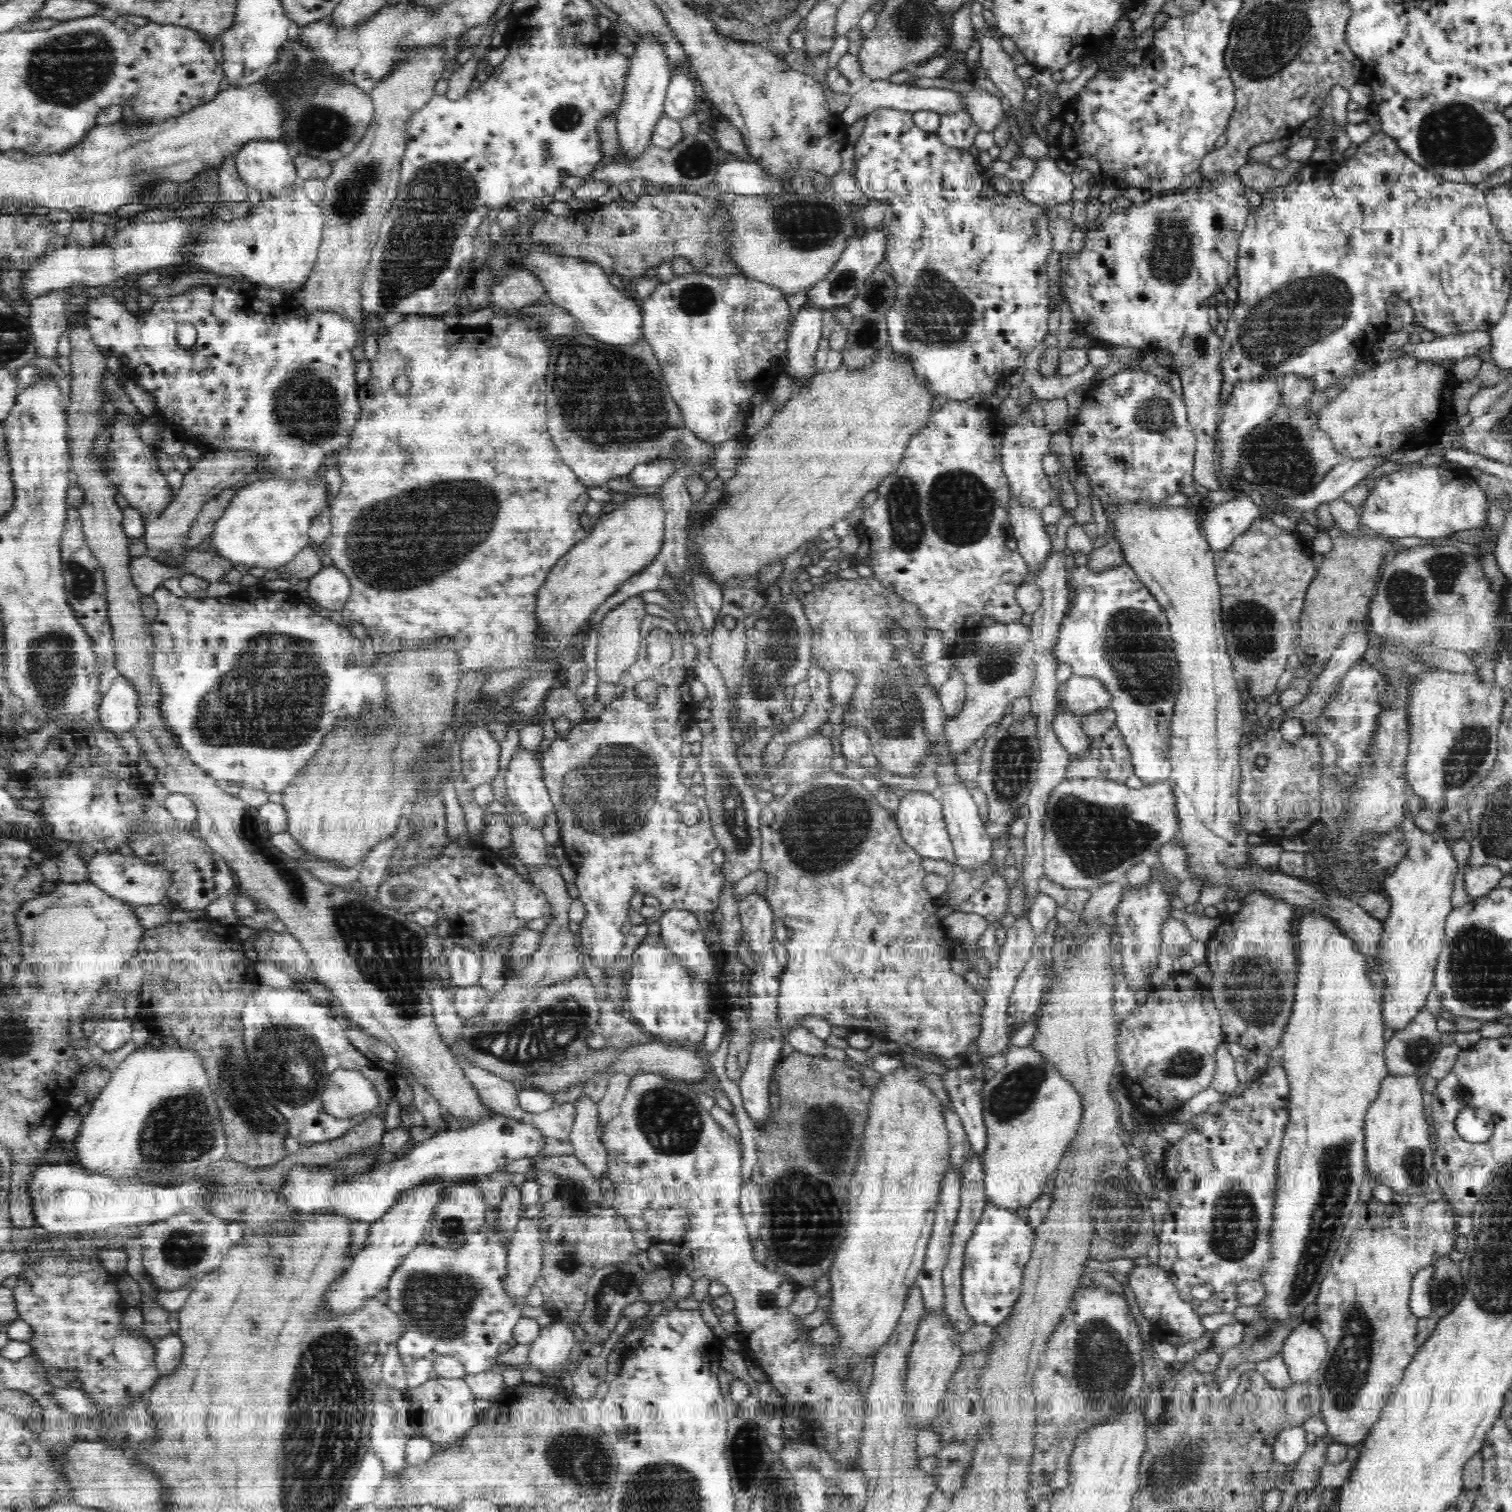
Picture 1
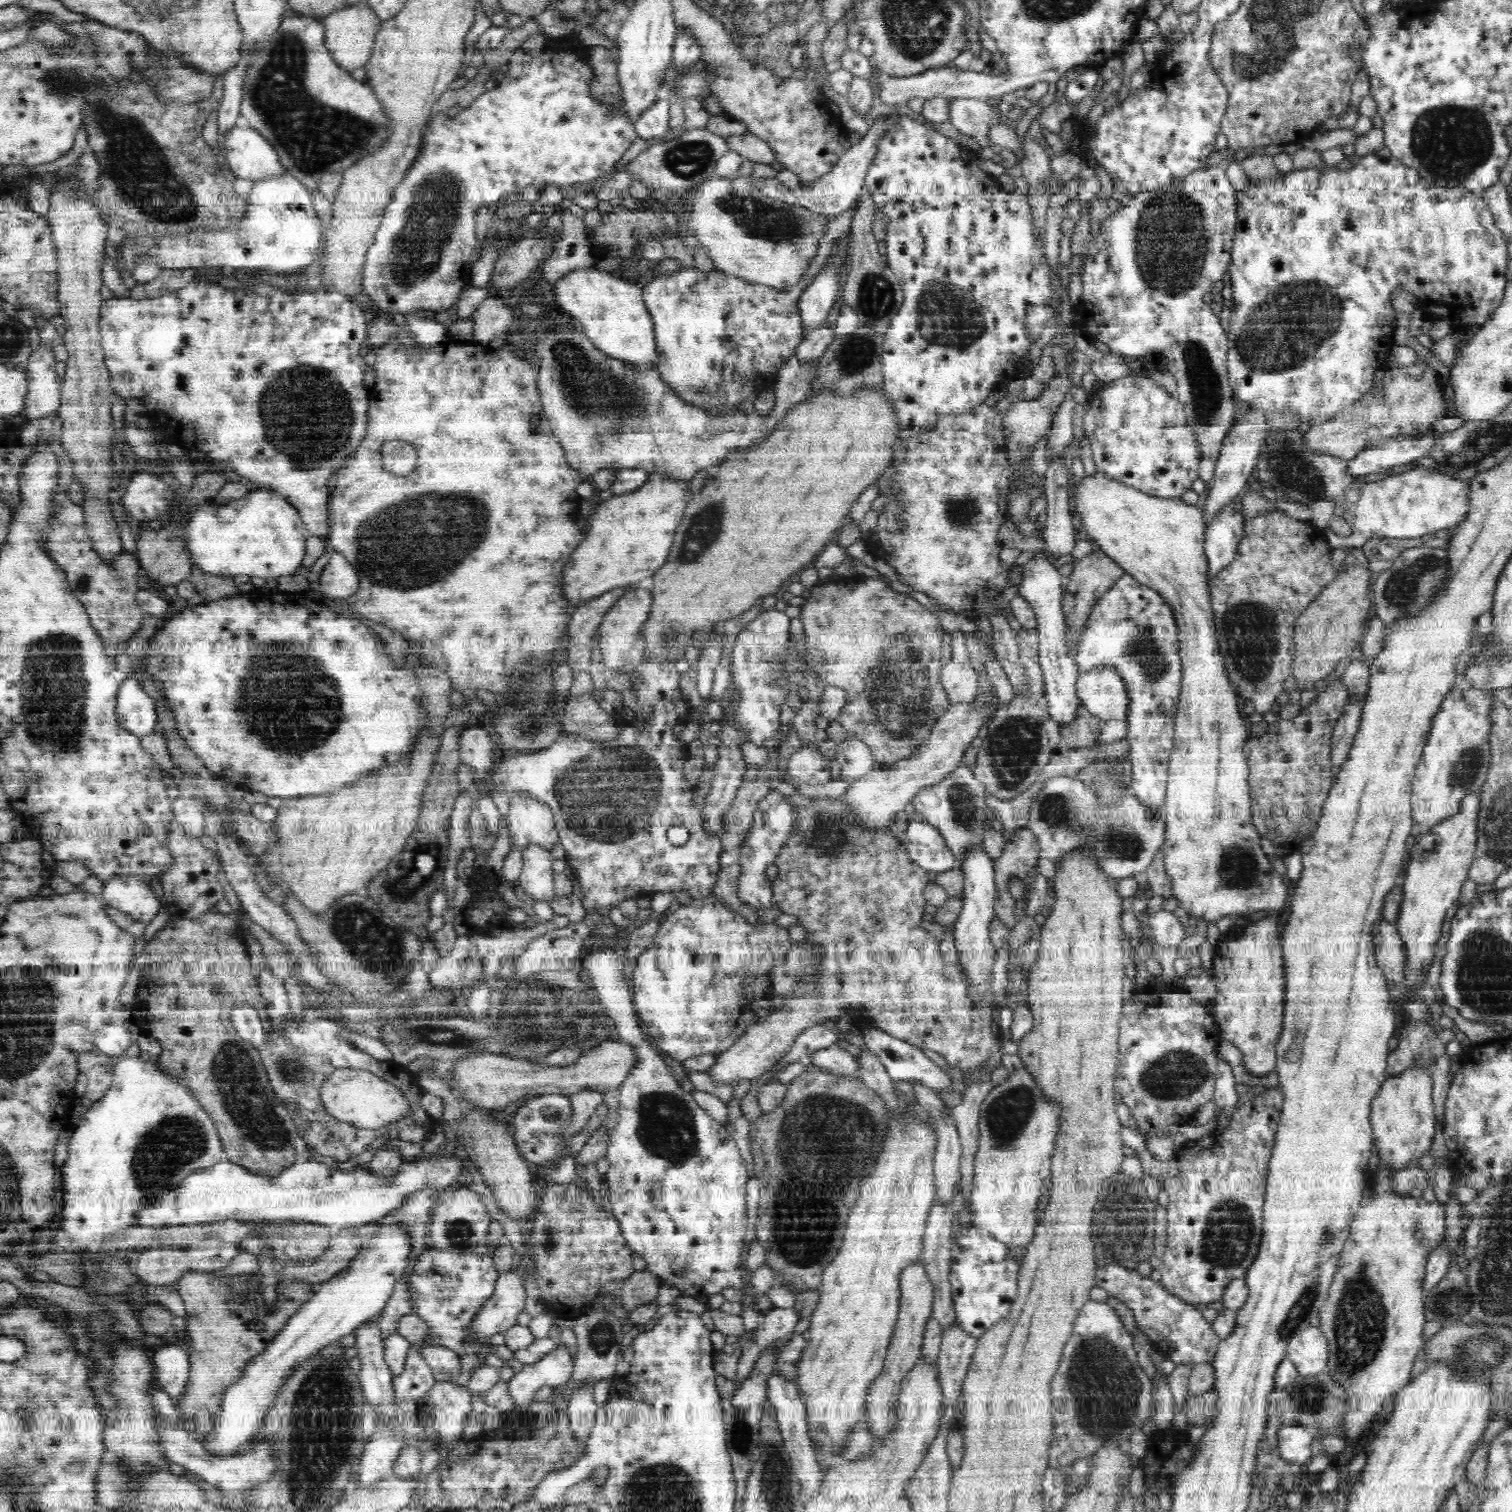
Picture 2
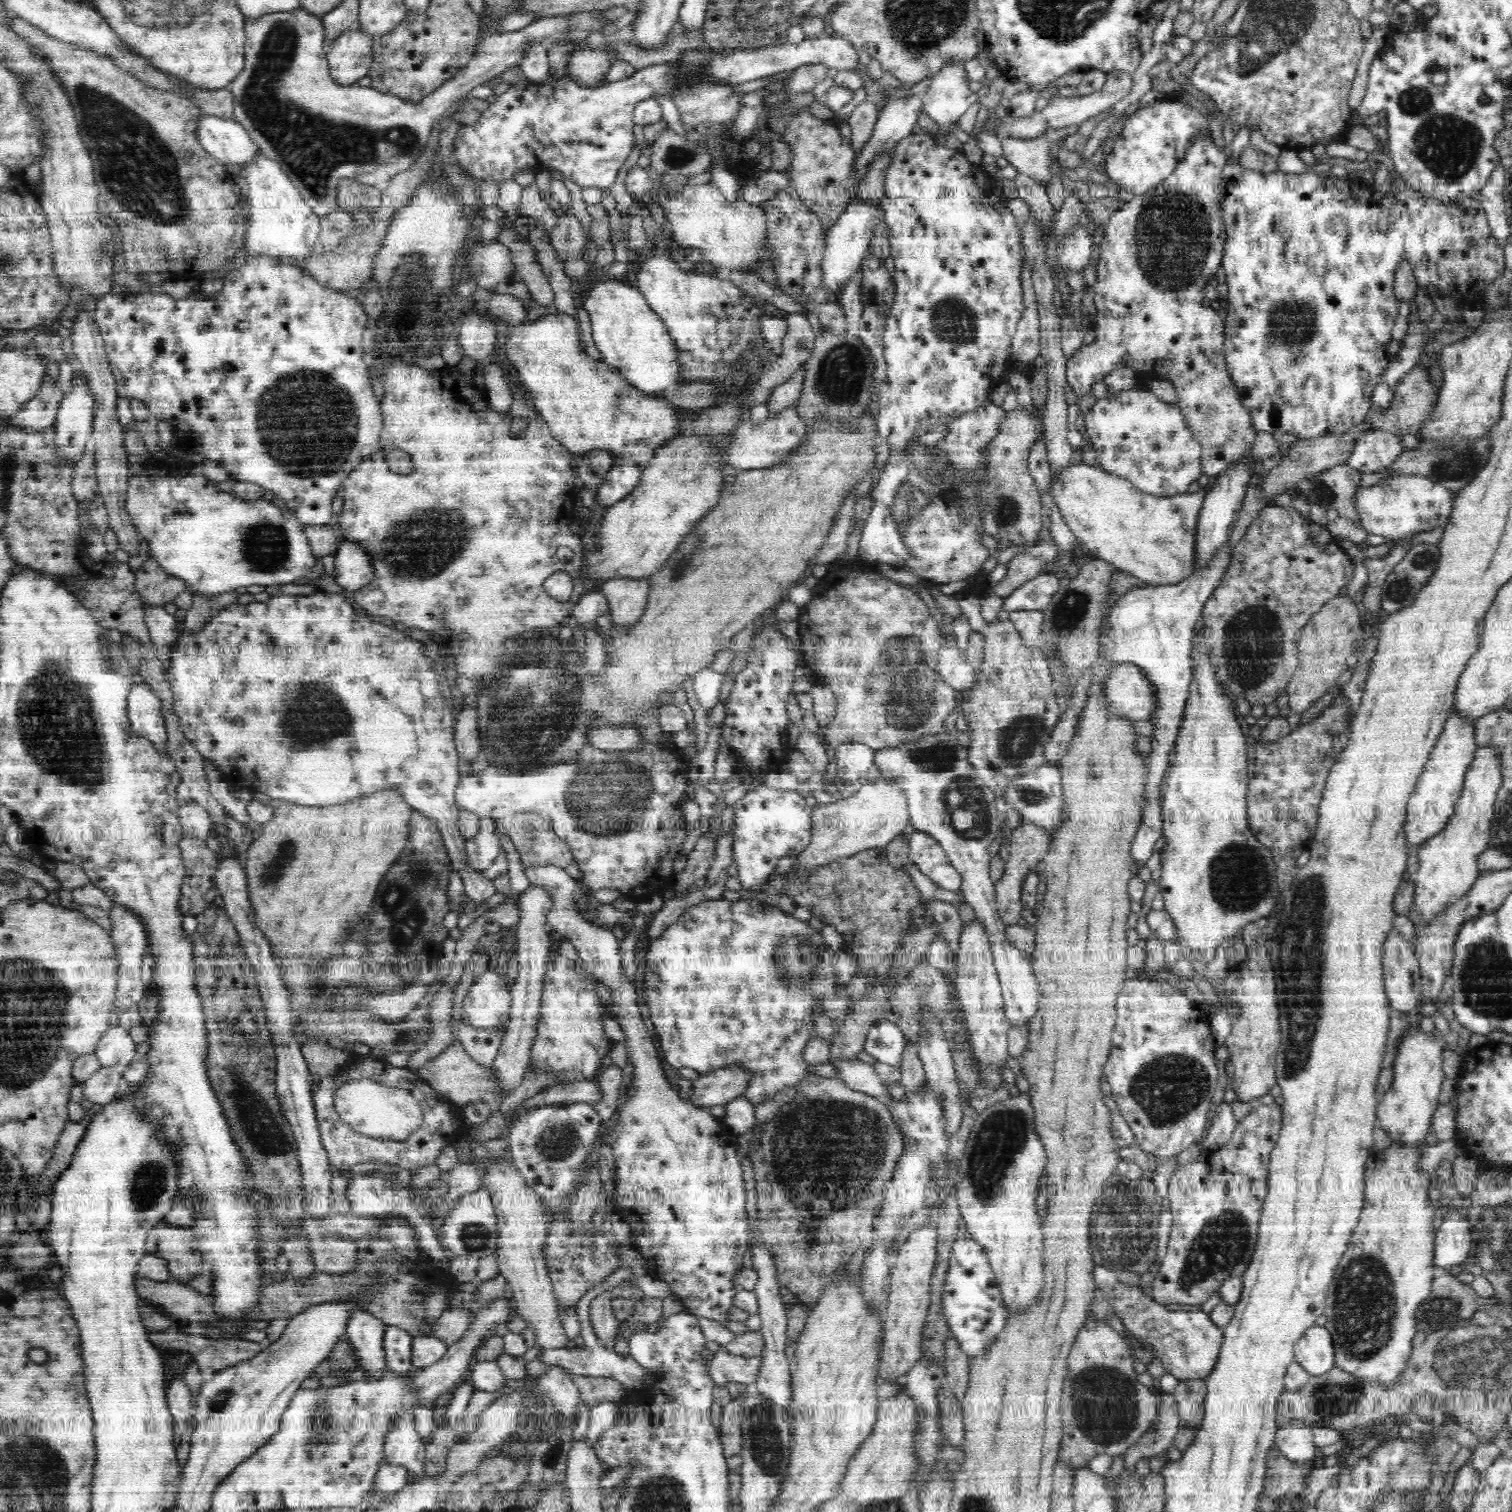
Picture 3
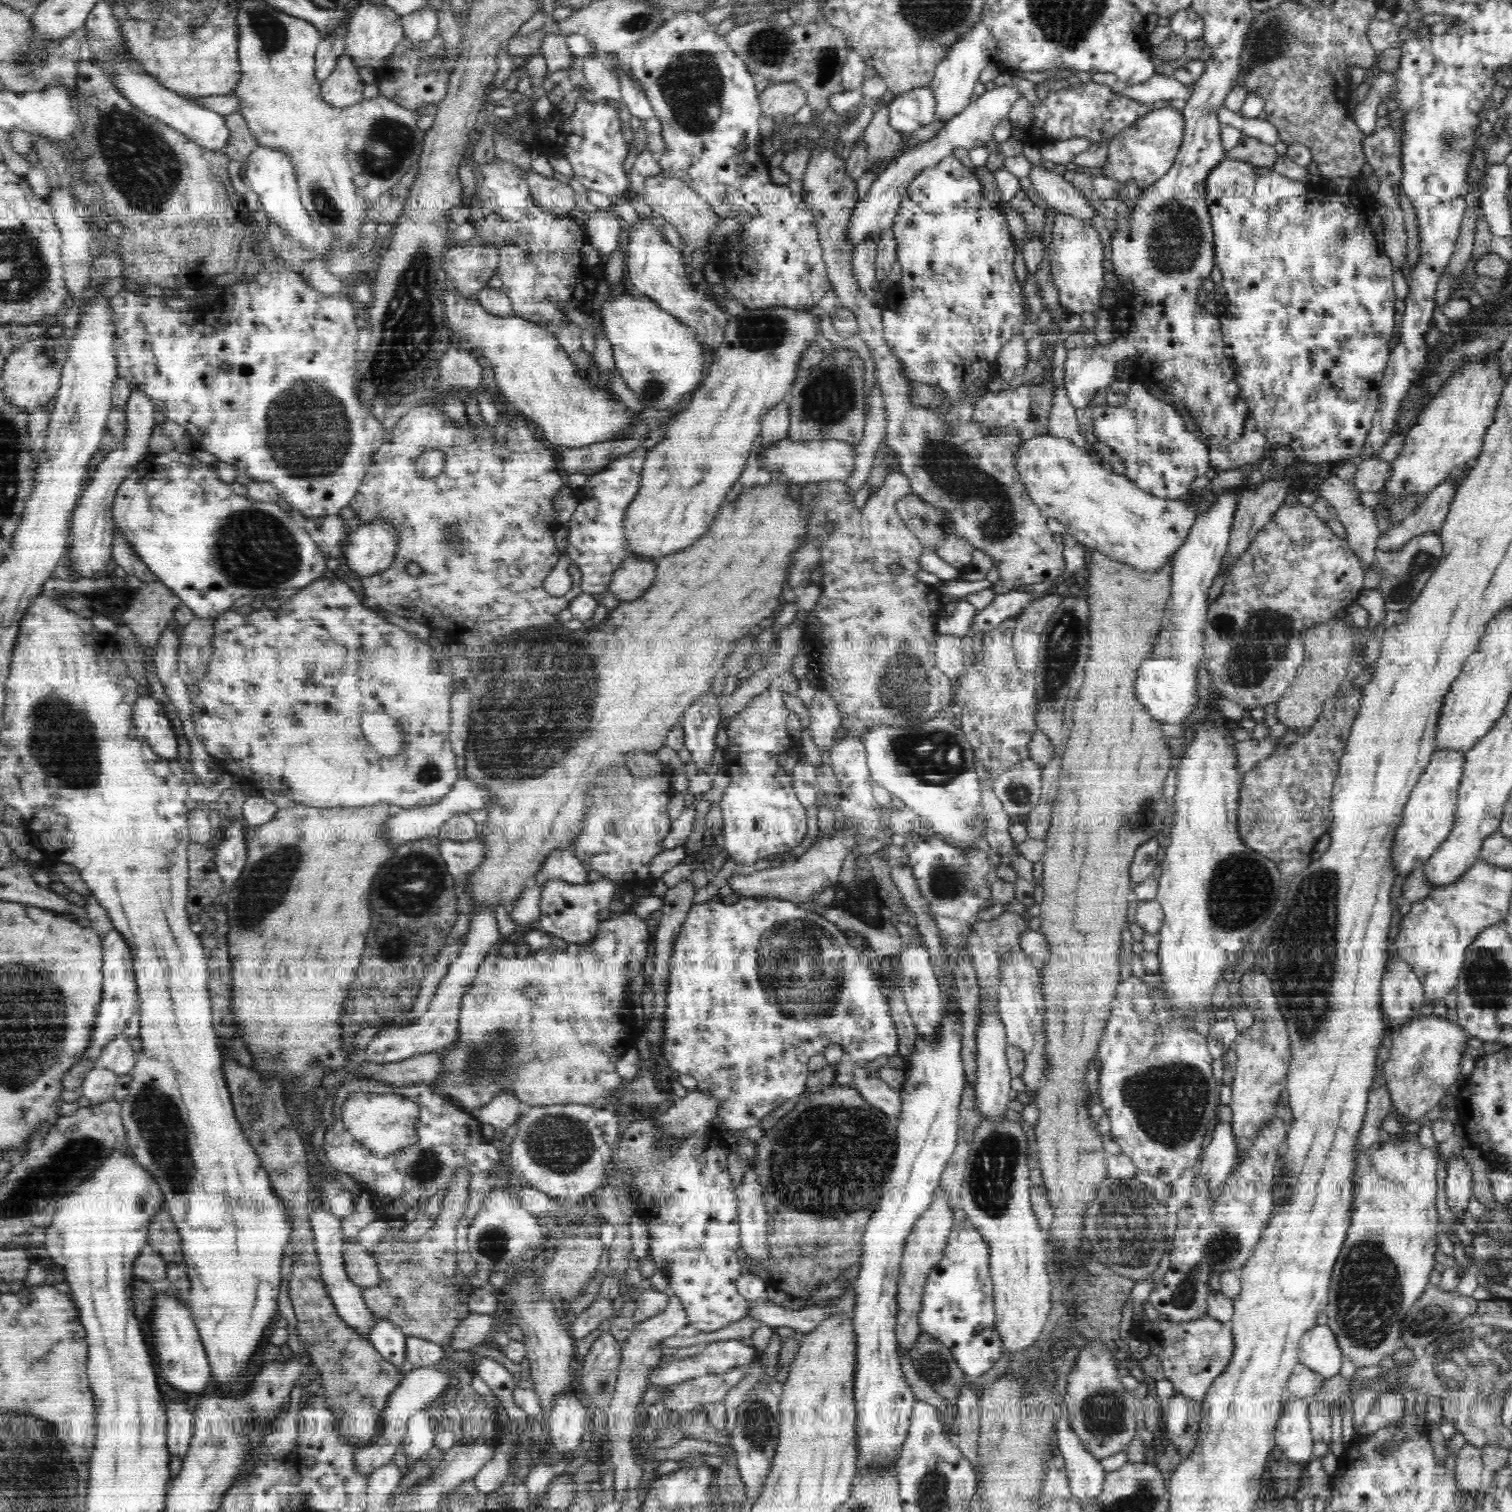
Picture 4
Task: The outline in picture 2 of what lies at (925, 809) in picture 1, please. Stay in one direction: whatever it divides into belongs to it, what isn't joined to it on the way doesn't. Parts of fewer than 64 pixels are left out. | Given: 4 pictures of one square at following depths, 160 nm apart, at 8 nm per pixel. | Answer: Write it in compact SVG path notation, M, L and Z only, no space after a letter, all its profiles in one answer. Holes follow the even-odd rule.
M915 811L909 820L902 843L916 864L927 869L931 874L958 868L960 862L950 852L944 837L936 827L924 823L920 814Z

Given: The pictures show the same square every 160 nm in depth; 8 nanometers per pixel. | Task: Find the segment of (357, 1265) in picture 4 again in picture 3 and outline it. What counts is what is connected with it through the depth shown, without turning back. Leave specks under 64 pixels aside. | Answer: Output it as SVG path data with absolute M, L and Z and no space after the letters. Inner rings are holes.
M338 1234L317 1236L309 1240L308 1247L317 1272L348 1274L356 1270L358 1245L350 1238Z

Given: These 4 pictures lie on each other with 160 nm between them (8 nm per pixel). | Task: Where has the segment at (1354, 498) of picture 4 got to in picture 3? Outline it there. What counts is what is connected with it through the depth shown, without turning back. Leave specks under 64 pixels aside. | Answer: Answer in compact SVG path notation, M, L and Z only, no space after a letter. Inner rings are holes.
M1347 462L1325 469L1316 477L1306 477L1293 489L1293 496L1306 500L1310 505L1334 508L1342 518L1361 526L1352 498L1360 488L1362 472L1352 468Z

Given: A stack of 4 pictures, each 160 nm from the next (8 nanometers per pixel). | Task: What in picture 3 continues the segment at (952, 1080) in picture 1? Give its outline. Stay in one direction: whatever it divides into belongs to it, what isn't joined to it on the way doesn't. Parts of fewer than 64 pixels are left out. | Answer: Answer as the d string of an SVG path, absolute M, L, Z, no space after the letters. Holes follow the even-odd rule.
M882 1020L868 1031L863 1050L877 1061L900 1067L906 1046L906 1037L900 1028Z

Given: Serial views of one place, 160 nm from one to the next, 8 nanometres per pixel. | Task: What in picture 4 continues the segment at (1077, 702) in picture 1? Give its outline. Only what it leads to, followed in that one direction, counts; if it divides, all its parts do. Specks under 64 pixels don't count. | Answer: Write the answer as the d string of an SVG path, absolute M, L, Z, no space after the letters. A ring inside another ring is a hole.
M1224 494L1222 498L1216 500L1216 504L1204 516L1198 514L1187 539L1174 556L1172 562L1171 600L1168 606L1169 609L1167 609L1170 622L1163 625L1153 657L1140 664L1140 668L1136 670L1137 676L1134 677L1134 696L1137 698L1138 703L1144 706L1146 712L1161 724L1183 725L1190 718L1192 712L1198 708L1198 670L1200 670L1205 656L1204 628L1208 618L1208 590L1214 584L1214 578L1220 571L1230 542L1231 524L1236 510L1238 510L1238 500L1239 498L1236 498L1236 494Z

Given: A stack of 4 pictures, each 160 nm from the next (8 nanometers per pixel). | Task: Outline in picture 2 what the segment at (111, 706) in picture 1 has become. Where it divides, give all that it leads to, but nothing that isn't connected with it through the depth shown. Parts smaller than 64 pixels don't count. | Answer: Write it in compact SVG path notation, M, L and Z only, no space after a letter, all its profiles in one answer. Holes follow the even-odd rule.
M130 676L121 682L114 715L122 730L137 737L154 734L153 728L158 722L156 708L138 680Z

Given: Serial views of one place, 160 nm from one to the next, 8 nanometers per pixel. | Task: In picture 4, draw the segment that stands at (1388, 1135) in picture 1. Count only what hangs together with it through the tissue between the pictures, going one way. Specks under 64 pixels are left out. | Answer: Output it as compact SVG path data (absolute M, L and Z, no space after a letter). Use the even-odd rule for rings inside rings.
M1420 1014L1402 1025L1392 1028L1390 1058L1385 1062L1384 1080L1391 1101L1410 1120L1416 1116L1428 1116L1436 1111L1437 1104L1447 1095L1452 1084L1462 1081L1460 1064L1464 1052L1469 1050L1469 1034L1458 1022L1450 1022L1446 1016Z

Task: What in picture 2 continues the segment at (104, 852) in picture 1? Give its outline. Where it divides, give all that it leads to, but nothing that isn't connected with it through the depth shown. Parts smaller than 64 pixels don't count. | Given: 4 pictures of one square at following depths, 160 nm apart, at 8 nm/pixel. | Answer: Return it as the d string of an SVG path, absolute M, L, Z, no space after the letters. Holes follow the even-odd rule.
M116 873L112 877L108 877L104 882L101 897L102 901L112 908L125 912L128 916L135 918L136 922L142 924L150 924L156 918L161 907L160 901L150 889L148 881L138 873Z

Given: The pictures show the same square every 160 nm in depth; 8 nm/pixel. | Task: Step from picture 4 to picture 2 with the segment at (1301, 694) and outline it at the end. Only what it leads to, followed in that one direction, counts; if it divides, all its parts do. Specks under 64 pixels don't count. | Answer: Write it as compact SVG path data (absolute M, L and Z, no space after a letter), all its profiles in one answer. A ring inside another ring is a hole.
M1362 566L1348 568L1346 574L1336 576L1317 594L1308 608L1296 620L1294 631L1295 654L1293 676L1296 679L1297 693L1308 690L1307 685L1324 680L1334 672L1336 664L1353 650L1361 641L1370 614L1370 572Z

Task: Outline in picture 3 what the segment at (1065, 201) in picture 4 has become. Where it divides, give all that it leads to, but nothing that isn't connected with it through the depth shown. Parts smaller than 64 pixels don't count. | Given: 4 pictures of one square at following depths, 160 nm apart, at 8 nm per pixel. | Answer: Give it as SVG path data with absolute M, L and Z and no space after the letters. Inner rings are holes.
M1076 125L1066 128L1047 128L1042 134L1031 139L1006 137L1001 140L1003 155L1019 173L1029 176L1044 189L1052 182L1051 148L1058 141L1076 132Z

